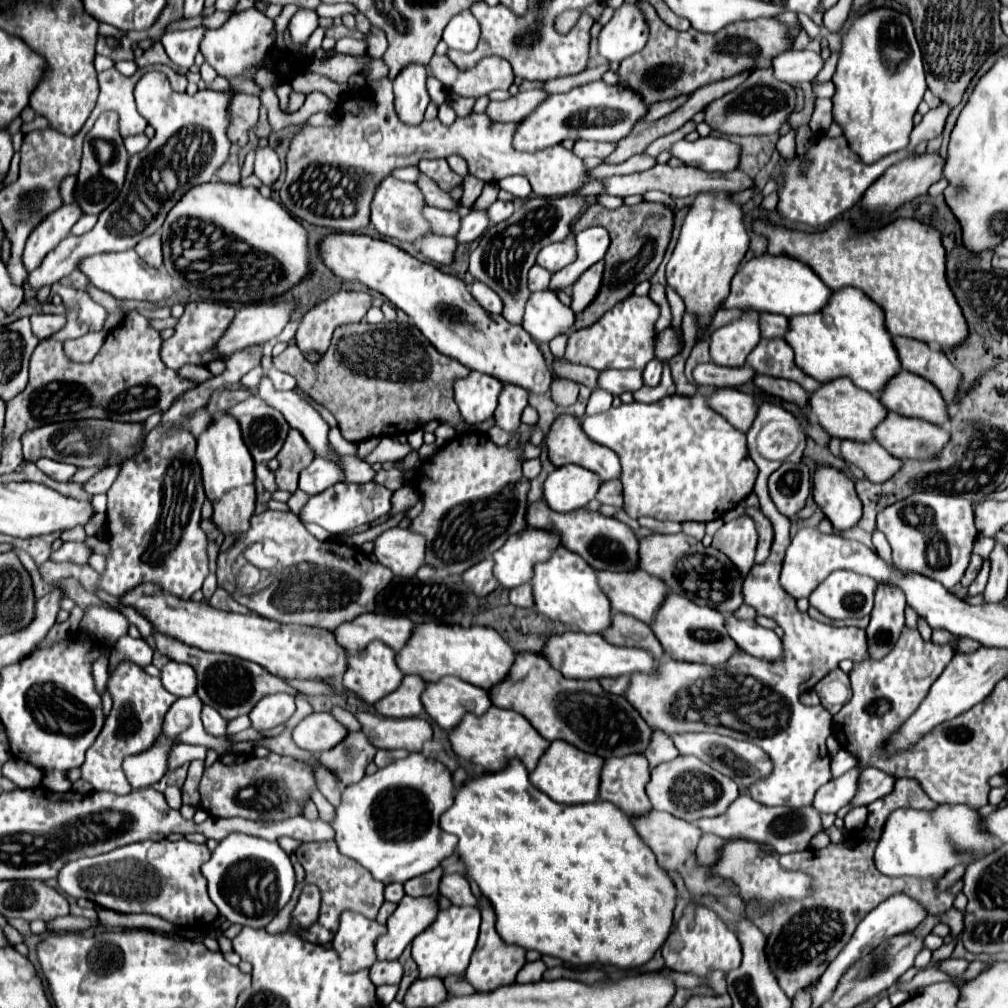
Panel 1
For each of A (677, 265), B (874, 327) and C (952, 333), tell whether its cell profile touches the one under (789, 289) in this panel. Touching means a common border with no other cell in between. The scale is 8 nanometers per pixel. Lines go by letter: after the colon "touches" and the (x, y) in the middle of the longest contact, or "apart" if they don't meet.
A: touches (729, 286)
B: touches (816, 311)
C: touches (803, 263)

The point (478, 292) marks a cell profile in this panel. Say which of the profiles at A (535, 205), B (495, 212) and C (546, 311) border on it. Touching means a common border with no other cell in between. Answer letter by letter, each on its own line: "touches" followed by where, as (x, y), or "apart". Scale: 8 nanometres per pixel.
A: touches (493, 291)
B: apart
C: apart

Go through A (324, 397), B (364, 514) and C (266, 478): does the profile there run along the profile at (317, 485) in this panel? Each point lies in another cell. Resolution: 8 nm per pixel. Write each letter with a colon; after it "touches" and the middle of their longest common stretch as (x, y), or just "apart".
A: apart
B: touches (326, 487)
C: apart

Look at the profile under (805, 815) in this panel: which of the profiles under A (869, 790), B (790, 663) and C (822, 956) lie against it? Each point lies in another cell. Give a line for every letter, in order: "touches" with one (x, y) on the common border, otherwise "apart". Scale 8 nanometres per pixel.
A: apart
B: touches (779, 805)
C: touches (794, 851)

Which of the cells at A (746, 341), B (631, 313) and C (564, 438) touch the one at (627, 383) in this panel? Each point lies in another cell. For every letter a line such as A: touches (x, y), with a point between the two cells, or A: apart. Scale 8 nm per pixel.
A: apart
B: touches (621, 370)
C: apart

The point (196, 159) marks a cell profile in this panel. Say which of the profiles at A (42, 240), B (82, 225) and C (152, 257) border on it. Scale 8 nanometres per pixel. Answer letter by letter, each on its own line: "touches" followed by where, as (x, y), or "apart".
A: touches (49, 251)
B: touches (86, 231)
C: touches (145, 237)

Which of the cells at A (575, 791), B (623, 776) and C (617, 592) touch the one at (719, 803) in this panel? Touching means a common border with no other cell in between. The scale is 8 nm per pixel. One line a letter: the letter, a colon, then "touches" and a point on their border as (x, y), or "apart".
A: apart
B: touches (645, 790)
C: apart

